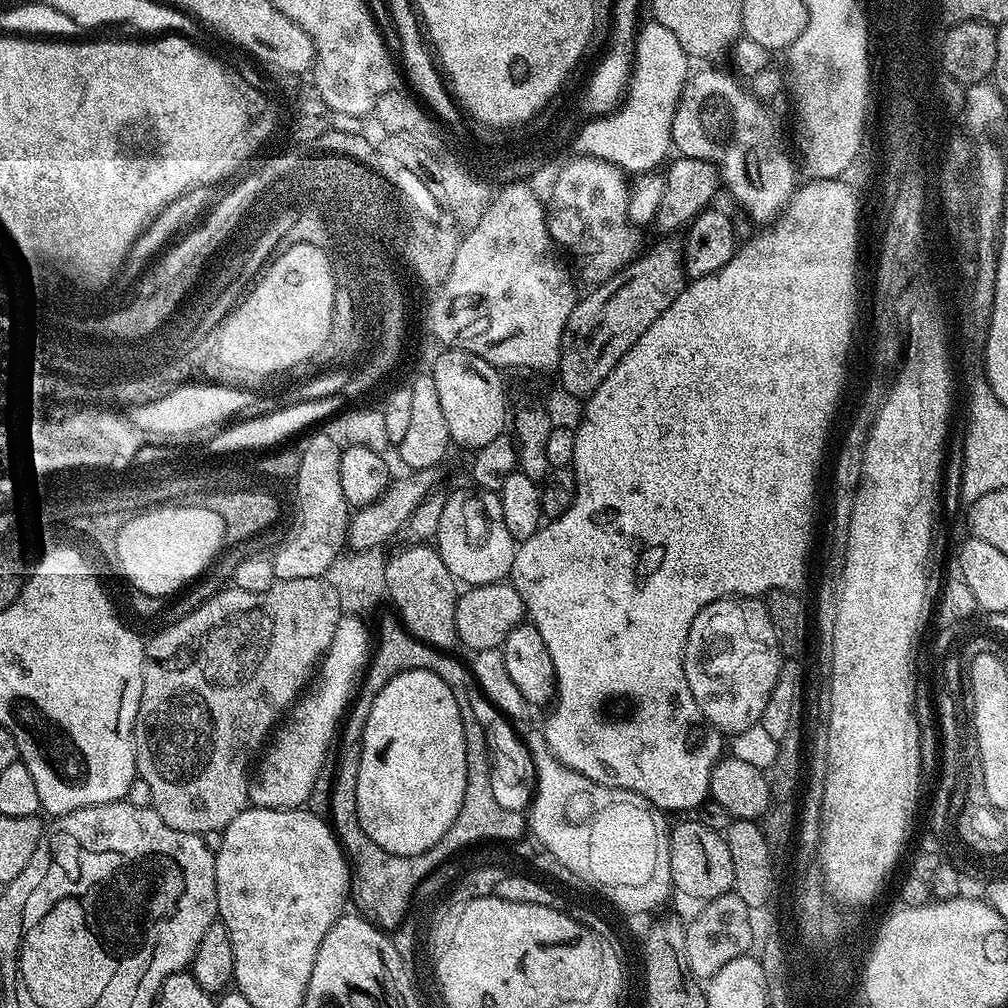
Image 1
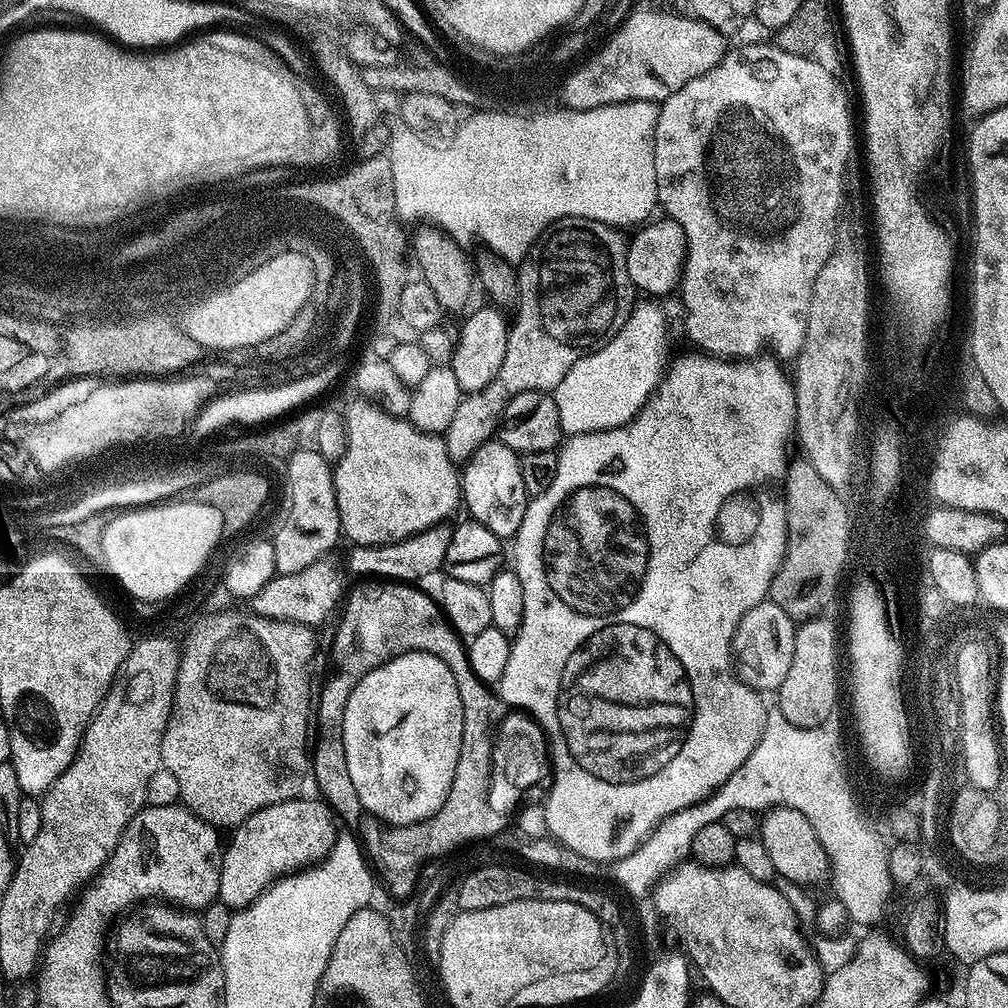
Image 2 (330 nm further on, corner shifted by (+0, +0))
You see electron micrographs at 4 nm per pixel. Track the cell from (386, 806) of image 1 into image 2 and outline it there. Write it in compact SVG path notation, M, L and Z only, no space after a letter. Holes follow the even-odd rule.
M402 654L370 670L370 674L354 686L350 702L346 702L344 719L346 766L350 769L350 782L354 782L354 790L358 790L358 798L369 817L382 820L389 826L413 824L439 810L452 789L454 770L458 770L463 713L454 674L450 674L450 666L434 658L434 654Z

